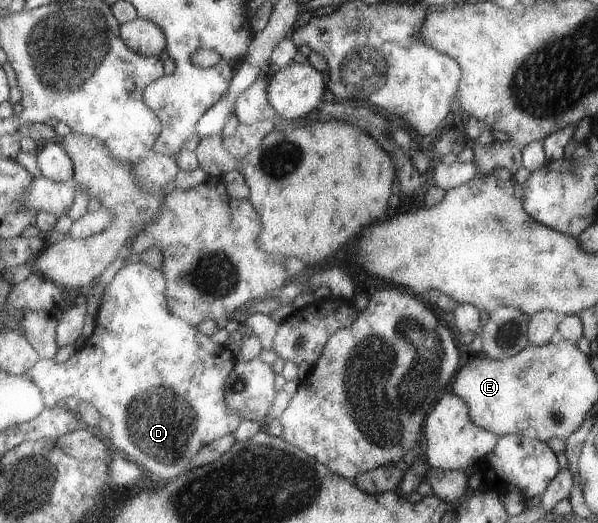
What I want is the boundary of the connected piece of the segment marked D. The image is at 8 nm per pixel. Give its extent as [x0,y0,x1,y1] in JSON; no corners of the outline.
[27,262,243,480]

